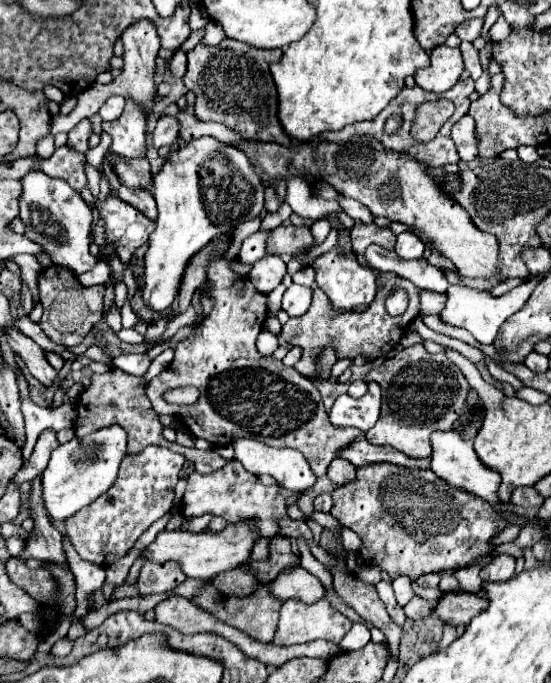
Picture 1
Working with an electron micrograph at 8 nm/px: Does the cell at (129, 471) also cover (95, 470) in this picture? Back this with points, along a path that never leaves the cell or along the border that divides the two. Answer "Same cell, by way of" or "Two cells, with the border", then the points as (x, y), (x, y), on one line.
Two cells, with the border (99, 498), (116, 481), (120, 464), (127, 451)

